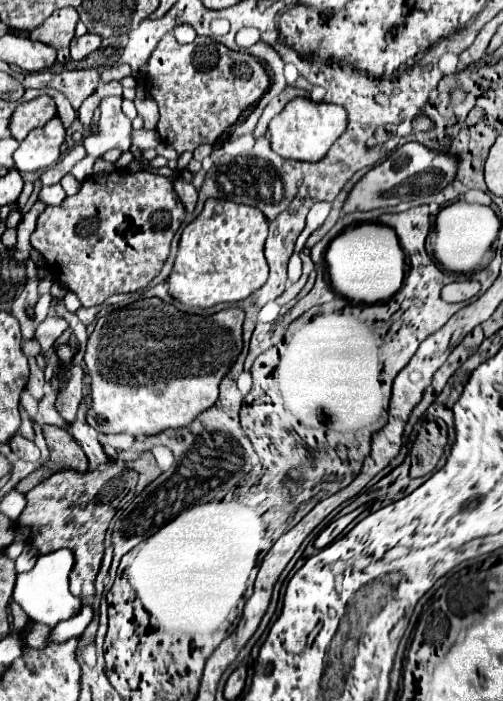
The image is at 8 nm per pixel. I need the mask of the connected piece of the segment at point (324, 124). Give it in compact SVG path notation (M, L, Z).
M294 98L278 116L272 118L268 126L272 150L284 160L318 162L328 154L330 146L342 136L342 132L346 130L346 124L348 124L348 118L342 106L326 104L326 102L316 104L310 98Z

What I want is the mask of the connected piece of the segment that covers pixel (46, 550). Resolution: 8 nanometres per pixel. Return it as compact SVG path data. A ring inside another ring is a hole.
M100 464L96 470L84 474L74 470L62 470L40 482L26 494L26 510L18 524L28 526L34 534L42 532L42 540L30 540L40 554L50 554L60 548L68 548L74 554L75 563L69 575L70 592L82 600L92 600L96 594L94 580L100 570L104 554L104 534L114 518L122 498L136 486L138 474L118 464Z

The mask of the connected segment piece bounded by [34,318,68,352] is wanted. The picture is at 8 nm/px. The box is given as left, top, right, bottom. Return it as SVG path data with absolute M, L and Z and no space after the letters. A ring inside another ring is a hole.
M46 318L42 324L38 324L36 328L36 340L42 346L42 352L46 352L48 348L54 346L54 342L58 340L58 336L68 328L68 322L64 318Z

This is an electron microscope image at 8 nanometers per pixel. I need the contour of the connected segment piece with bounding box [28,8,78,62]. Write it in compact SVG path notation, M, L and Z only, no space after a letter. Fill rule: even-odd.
M72 8L56 10L42 26L34 28L28 38L44 42L58 50L58 60L68 62L70 60L70 40L74 38L74 26L78 22L78 14Z

